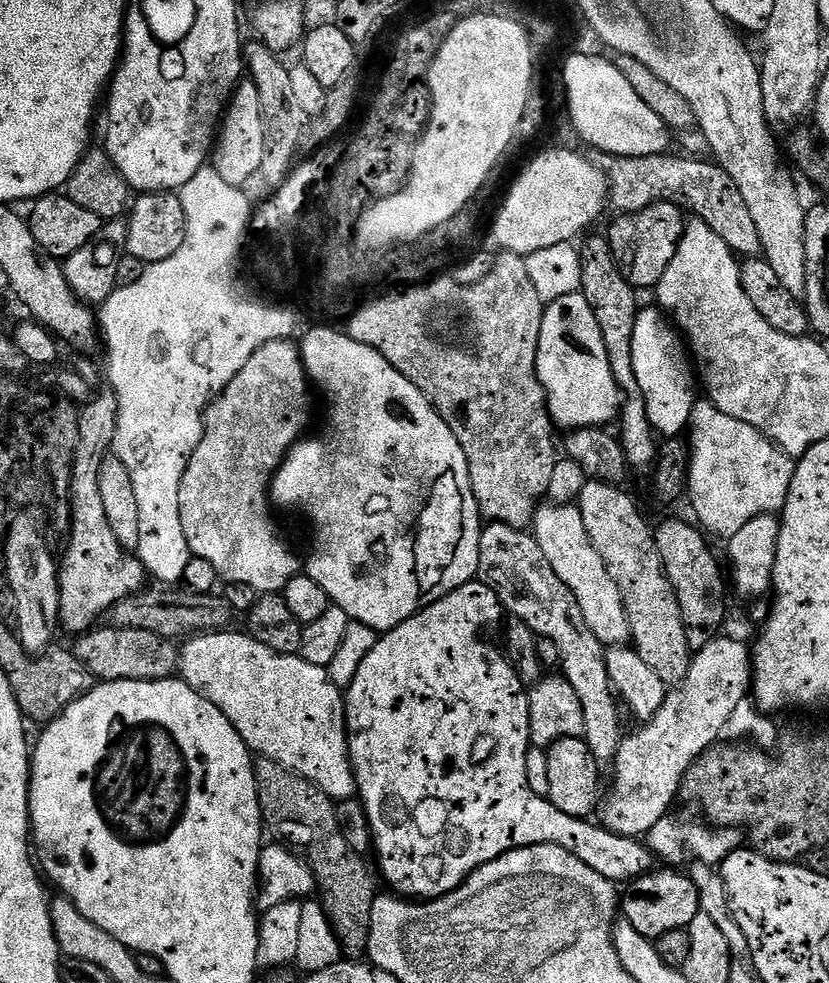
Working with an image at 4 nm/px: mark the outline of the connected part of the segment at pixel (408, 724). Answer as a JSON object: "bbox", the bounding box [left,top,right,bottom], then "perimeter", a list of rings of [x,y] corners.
{"bbox":[342,579,654,902],"perimeter":[[[479,579],[471,580],[458,590],[446,594],[430,607],[421,608],[406,622],[383,633],[377,639],[374,650],[370,650],[370,655],[363,660],[358,674],[354,674],[354,682],[347,688],[346,695],[343,697],[342,710],[346,714],[348,723],[348,753],[356,775],[358,799],[370,818],[374,857],[376,856],[377,862],[380,863],[379,875],[382,880],[384,875],[385,882],[392,887],[389,889],[401,898],[411,898],[417,902],[436,900],[439,896],[453,892],[457,886],[468,879],[469,872],[475,872],[486,862],[506,854],[512,848],[525,848],[535,844],[557,844],[570,850],[574,858],[586,862],[590,870],[598,870],[602,878],[612,881],[617,886],[653,871],[654,855],[648,845],[637,837],[620,836],[599,823],[591,824],[593,822],[591,819],[562,814],[558,806],[554,806],[547,798],[534,794],[534,790],[530,790],[530,782],[526,782],[526,754],[530,747],[530,714],[526,685],[520,681],[507,659],[502,658],[497,649],[496,653],[483,640],[484,632],[490,631],[496,623],[499,625],[505,616],[504,606],[500,603],[498,594],[494,594],[490,586],[481,584]]]}

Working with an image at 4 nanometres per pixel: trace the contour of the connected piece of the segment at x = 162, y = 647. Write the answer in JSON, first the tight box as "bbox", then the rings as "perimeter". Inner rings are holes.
{"bbox":[74,626,180,681],"perimeter":[[[97,626],[91,632],[85,632],[74,645],[74,651],[78,662],[90,670],[97,681],[109,680],[170,680],[177,675],[180,666],[179,647],[175,648],[173,641],[167,636],[150,634],[150,630],[138,630],[137,628],[118,628],[115,626]]]}

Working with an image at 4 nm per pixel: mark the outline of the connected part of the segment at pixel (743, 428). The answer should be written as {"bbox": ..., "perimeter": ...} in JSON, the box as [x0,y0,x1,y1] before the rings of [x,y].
{"bbox":[686,398,796,538],"perimeter":[[[707,398],[697,399],[691,432],[686,500],[692,503],[695,519],[705,533],[731,538],[750,518],[783,513],[796,469],[793,457],[754,430],[754,426],[722,414]]]}

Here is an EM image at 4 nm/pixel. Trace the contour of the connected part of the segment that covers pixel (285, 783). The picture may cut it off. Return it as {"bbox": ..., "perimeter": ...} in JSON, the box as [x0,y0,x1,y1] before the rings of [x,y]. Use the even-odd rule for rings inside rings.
{"bbox":[254,759,378,957],"perimeter":[[[257,759],[254,767],[260,814],[267,835],[269,832],[272,835],[269,837],[287,842],[308,865],[316,880],[318,899],[340,940],[343,955],[363,957],[368,951],[370,918],[378,895],[377,877],[374,872],[372,877],[367,864],[369,861],[346,846],[346,838],[342,838],[342,830],[338,830],[336,804],[326,793],[318,790],[318,786],[273,760]]]}

